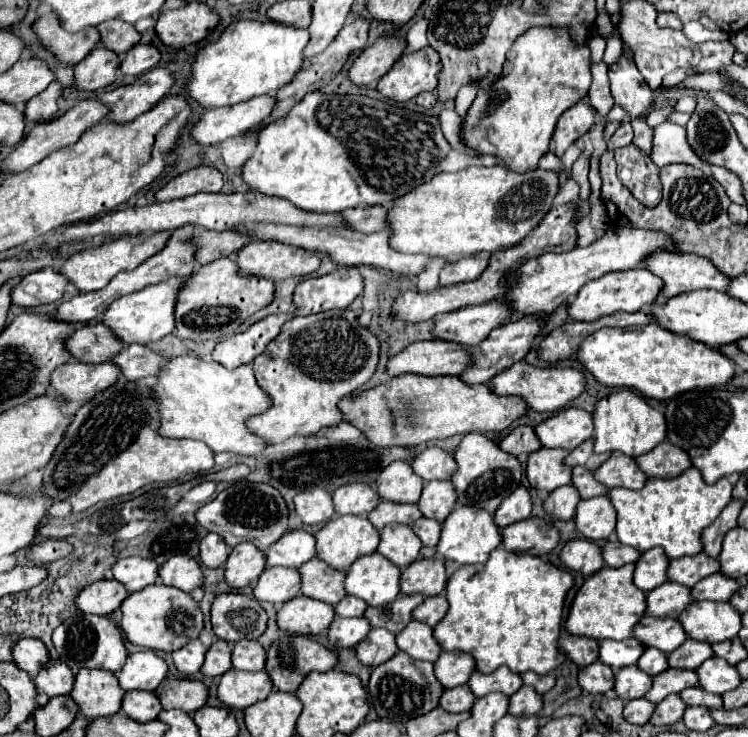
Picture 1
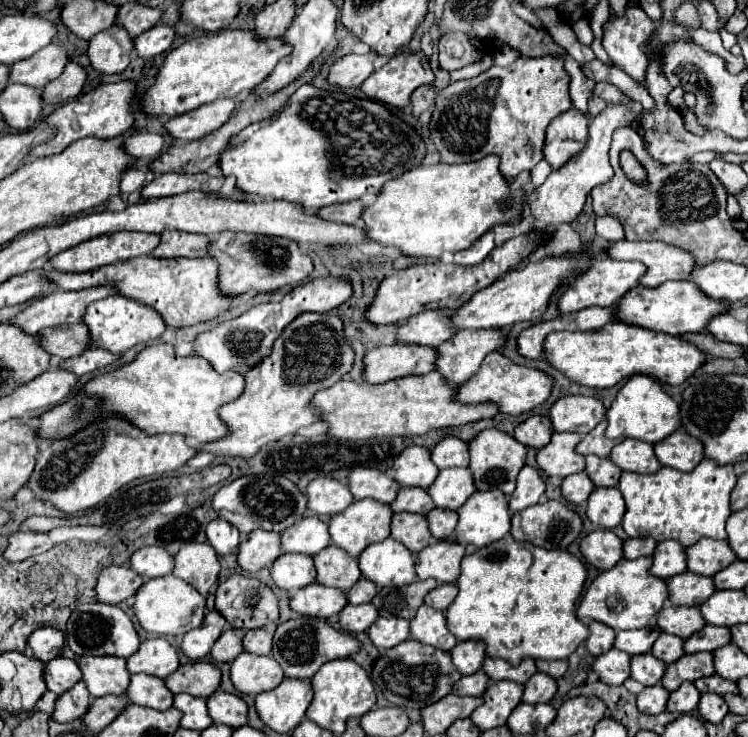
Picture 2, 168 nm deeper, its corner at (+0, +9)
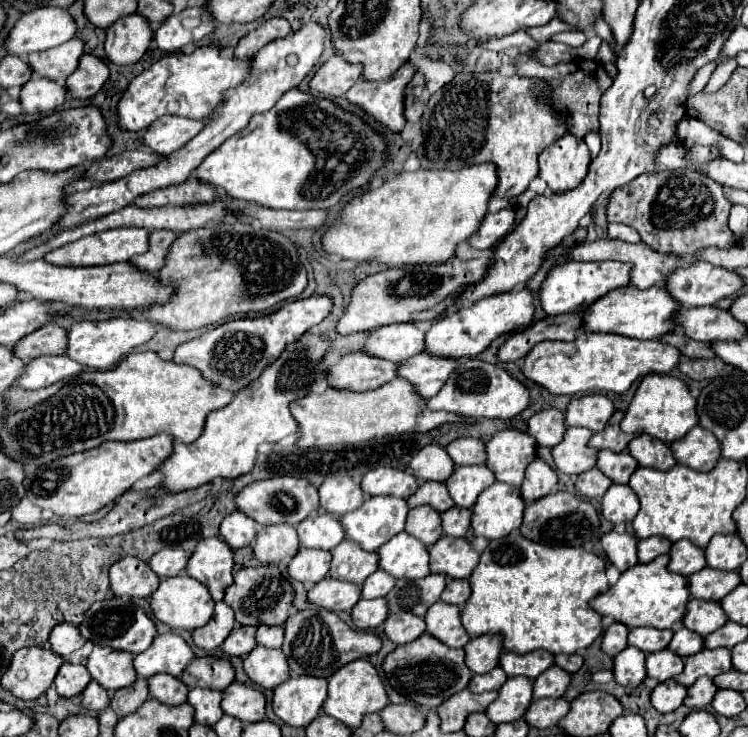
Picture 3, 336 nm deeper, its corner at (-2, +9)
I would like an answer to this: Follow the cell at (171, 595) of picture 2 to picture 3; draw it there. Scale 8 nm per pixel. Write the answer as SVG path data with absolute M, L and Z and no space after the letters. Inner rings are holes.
M177 575L177 577L167 577L161 579L157 591L151 595L151 607L153 613L159 621L167 623L173 629L187 629L193 631L197 627L203 627L209 623L211 615L213 615L213 607L215 601L209 593L207 587L203 587L197 579L189 577L189 575Z

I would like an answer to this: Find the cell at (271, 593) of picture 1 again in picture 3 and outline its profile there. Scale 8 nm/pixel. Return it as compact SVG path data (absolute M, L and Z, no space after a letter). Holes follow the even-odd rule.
M299 549L299 553L289 563L289 575L301 583L317 583L327 577L331 567L331 553L323 553L321 549Z

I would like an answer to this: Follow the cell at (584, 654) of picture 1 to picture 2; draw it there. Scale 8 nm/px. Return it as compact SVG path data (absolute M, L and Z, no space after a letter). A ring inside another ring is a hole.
M597 621L589 623L589 637L585 639L585 647L591 655L597 657L609 651L613 647L613 641L615 641L615 631L611 627L605 627L603 623Z

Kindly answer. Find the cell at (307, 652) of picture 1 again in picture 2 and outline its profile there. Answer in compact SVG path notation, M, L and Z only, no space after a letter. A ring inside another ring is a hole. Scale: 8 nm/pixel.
M297 617L291 621L281 623L275 629L273 635L273 649L271 649L271 657L281 665L285 677L291 679L311 679L317 669L333 659L343 659L343 657L351 657L353 653L359 651L359 641L353 639L349 633L345 631L337 631L331 625L327 625L323 619L315 619L315 617Z

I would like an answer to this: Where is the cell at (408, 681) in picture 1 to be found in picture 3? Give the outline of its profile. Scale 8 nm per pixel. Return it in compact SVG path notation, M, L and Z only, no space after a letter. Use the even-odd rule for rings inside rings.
M423 633L419 639L397 647L393 653L387 655L383 663L385 675L389 683L409 699L409 703L417 707L439 707L445 699L451 695L463 691L473 673L465 665L465 651L463 649L453 649L439 639L435 639L431 633ZM455 673L455 675L453 675Z

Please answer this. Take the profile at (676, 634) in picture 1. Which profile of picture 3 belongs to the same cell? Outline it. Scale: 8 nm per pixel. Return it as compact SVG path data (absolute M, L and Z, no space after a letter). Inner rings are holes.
M691 599L687 605L687 613L683 617L683 625L687 629L693 629L695 633L701 633L703 637L723 627L725 623L727 623L727 615L723 613L719 601Z

